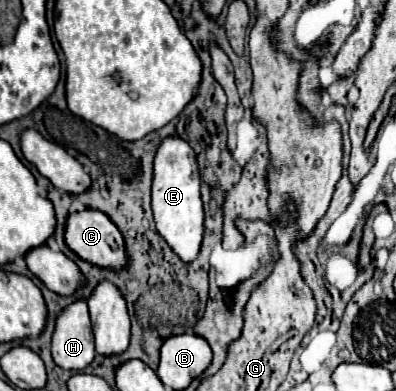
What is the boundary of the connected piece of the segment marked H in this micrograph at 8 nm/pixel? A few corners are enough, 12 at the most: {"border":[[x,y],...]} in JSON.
{"border":[[86,301],[56,321],[52,359],[82,371],[94,357]]}

